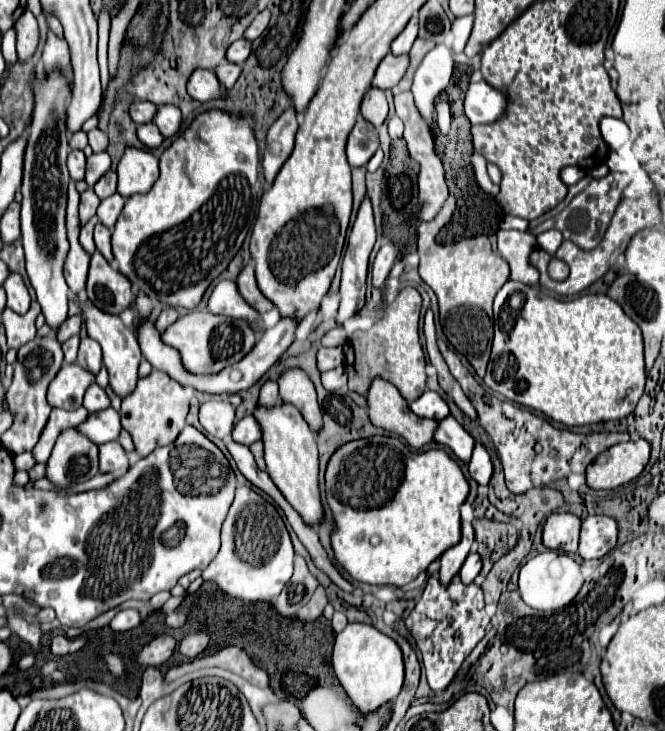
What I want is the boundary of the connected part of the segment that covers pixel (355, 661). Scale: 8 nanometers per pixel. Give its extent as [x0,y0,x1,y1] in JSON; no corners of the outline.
[331,623,405,713]

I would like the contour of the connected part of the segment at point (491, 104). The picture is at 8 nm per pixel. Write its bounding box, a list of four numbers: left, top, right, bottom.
[465,81,505,125]

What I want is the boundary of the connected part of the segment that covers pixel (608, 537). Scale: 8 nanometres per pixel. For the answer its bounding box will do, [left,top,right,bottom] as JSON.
[577,515,619,559]

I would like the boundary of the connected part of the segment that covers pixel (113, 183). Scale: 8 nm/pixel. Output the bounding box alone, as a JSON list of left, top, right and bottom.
[93,171,117,199]

